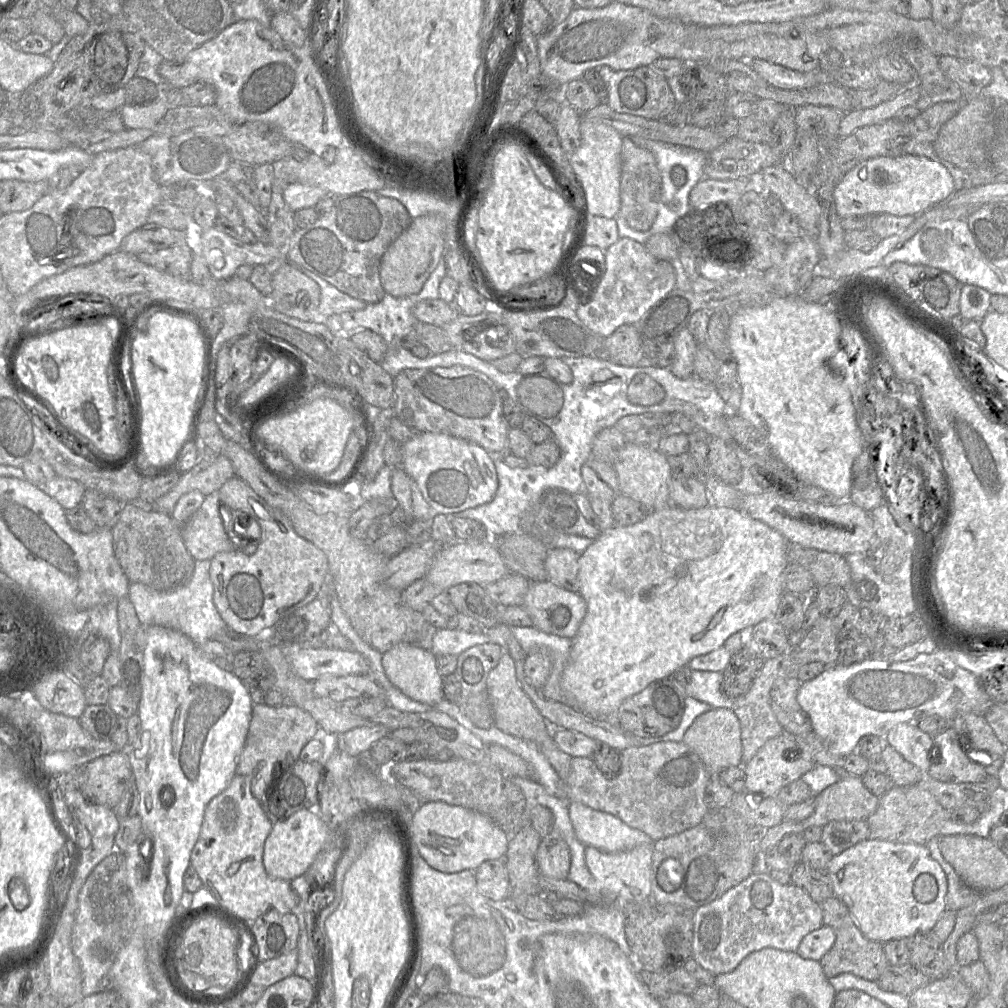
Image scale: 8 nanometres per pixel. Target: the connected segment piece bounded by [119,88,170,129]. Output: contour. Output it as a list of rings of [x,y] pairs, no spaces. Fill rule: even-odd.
[[[160,88],[155,99],[141,105],[125,103],[119,114],[126,128],[152,129],[164,117],[170,104],[165,89]]]

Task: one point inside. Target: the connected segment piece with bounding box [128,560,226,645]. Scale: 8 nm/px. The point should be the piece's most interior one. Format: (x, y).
(189, 608)

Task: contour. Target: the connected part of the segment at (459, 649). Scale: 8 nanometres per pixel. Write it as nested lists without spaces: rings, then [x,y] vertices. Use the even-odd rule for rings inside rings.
[[[448,628],[437,629],[430,651],[437,657],[442,655],[458,656],[470,647],[485,643],[490,643],[490,638],[483,633],[469,633]]]

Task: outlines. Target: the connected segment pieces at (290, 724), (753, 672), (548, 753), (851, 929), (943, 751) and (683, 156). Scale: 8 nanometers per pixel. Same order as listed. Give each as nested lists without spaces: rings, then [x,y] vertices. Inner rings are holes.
[[[286,702],[280,707],[254,704],[245,745],[237,759],[236,774],[250,777],[251,792],[262,801],[274,785],[281,766],[292,766],[302,748],[320,735],[319,725],[312,715],[292,703]]]
[[[744,645],[732,655],[722,672],[721,692],[733,701],[745,695],[762,670],[764,659],[752,645]]]
[[[507,650],[503,651],[499,663],[489,672],[487,690],[495,725],[507,734],[534,742],[560,778],[562,780],[567,778],[570,773],[572,757],[557,746],[553,739],[553,730],[557,728],[553,728],[548,724],[522,689],[516,677],[514,660]]]
[[[830,897],[821,903],[823,925],[830,926],[835,933],[835,942],[819,961],[825,976],[829,979],[842,973],[851,973],[869,981],[876,981],[889,966],[883,951],[883,944],[869,940],[862,935],[847,906],[837,897]]]
[[[953,728],[936,735],[933,743],[927,778],[944,783],[981,784],[989,777],[983,765],[968,758],[966,742],[958,742],[958,734]]]
[[[641,136],[630,137],[639,147],[650,151],[656,160],[657,167],[661,175],[661,197],[657,217],[652,227],[648,231],[636,231],[619,215],[615,217],[618,235],[620,238],[630,238],[640,244],[654,234],[672,232],[676,221],[686,214],[693,214],[689,204],[689,194],[693,187],[704,178],[704,167],[707,153],[689,147],[668,144],[661,141],[643,138]]]

